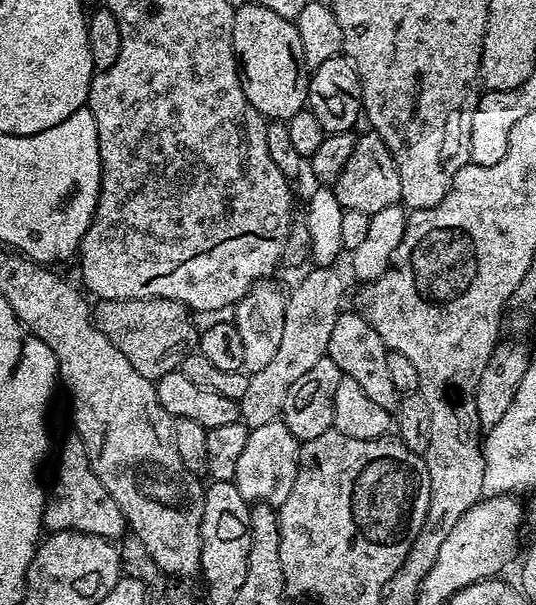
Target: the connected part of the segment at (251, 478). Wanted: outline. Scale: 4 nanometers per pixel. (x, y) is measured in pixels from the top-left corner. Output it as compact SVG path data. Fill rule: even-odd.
M278 418L263 426L255 426L249 430L247 447L235 466L232 482L245 500L253 504L270 504L280 509L281 504L287 502L287 494L291 494L291 486L295 486L300 453L301 444L295 434L287 430L284 420Z

